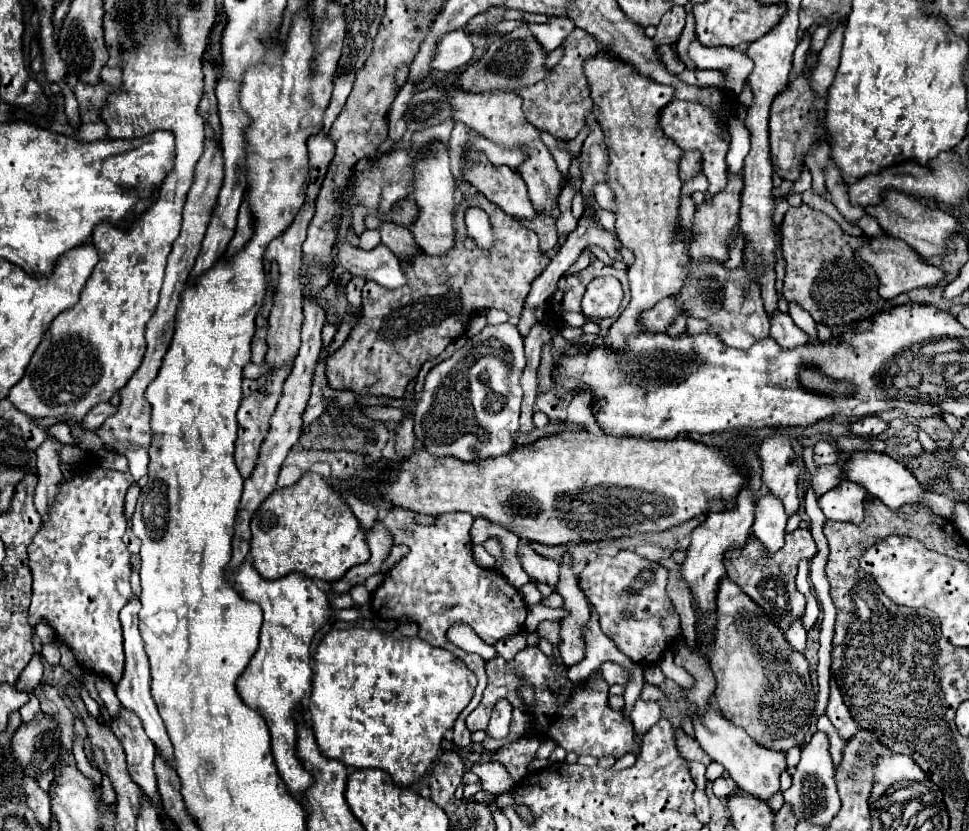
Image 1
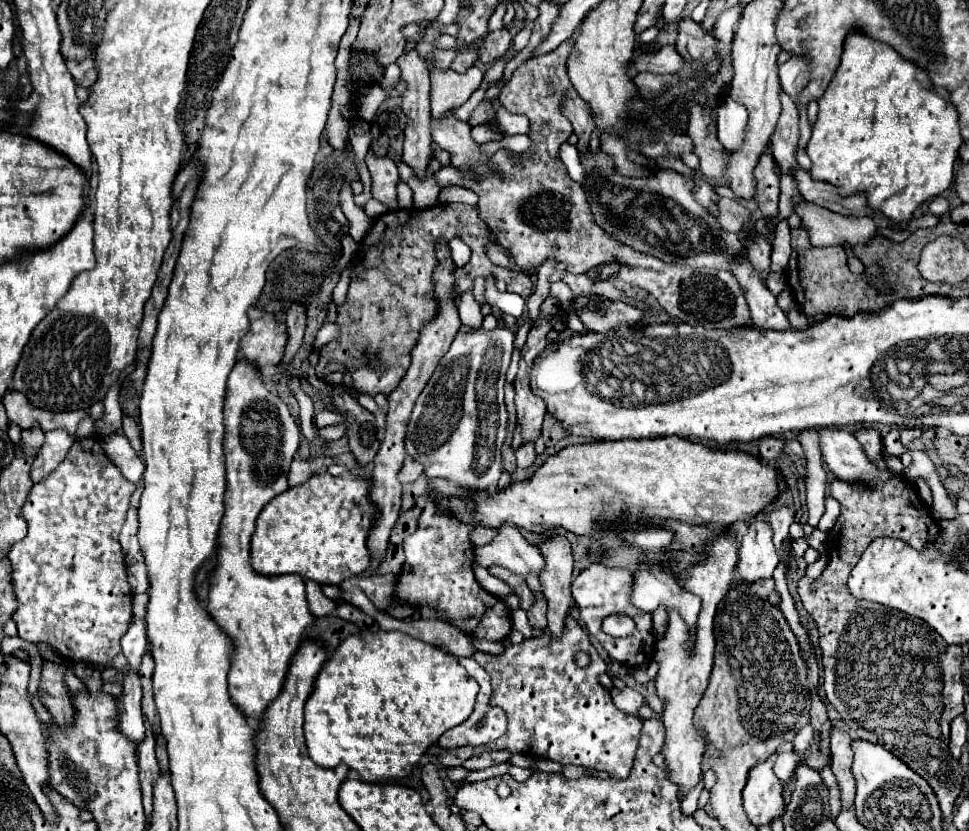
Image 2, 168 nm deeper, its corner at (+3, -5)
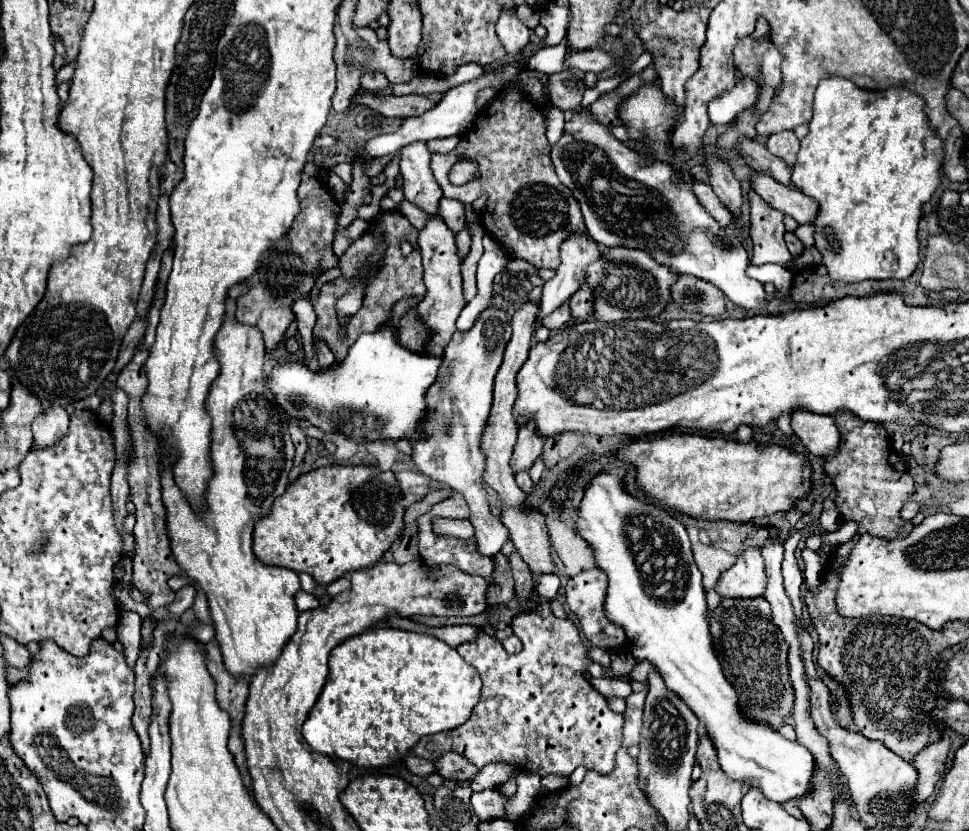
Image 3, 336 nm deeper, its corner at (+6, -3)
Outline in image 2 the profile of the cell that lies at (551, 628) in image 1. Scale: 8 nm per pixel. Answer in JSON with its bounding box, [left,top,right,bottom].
[527,593,547,633]

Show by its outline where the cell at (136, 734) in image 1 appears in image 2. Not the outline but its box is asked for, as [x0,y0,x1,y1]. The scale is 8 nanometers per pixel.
[121,671,143,745]

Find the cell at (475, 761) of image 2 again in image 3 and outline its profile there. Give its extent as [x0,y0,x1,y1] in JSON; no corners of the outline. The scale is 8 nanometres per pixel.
[436,753,478,781]

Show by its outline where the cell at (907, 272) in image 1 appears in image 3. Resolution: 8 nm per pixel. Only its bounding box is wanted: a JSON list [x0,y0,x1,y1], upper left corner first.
[750,173,820,225]

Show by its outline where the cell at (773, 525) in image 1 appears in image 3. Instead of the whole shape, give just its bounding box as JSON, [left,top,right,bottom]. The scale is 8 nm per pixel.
[716,547,766,597]

